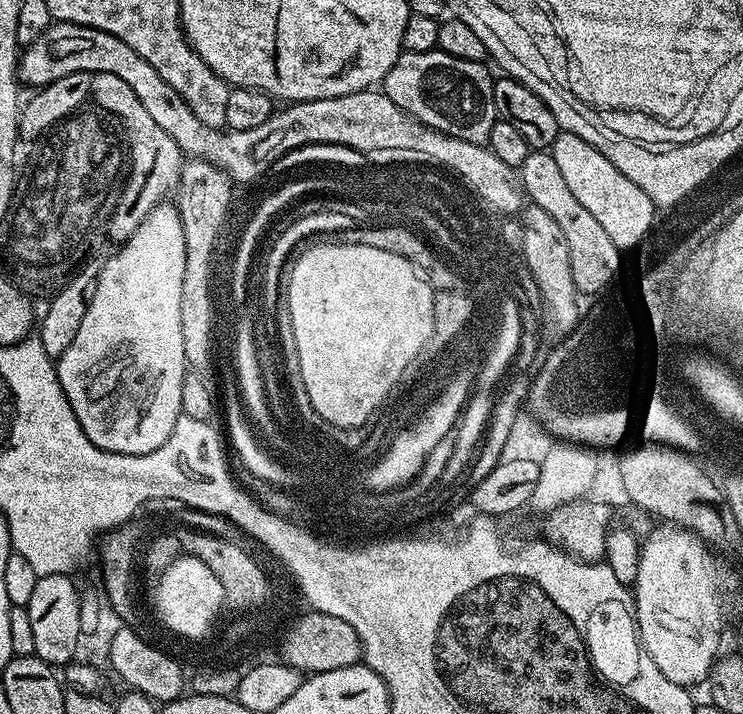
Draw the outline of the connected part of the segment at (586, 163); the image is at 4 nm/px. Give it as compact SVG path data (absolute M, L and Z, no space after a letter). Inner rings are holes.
M560 132L554 138L551 149L554 162L558 162L558 171L562 174L566 186L570 186L574 198L590 210L590 214L606 230L610 242L614 242L617 250L632 248L652 228L652 219L658 215L658 209L646 193L634 186L606 154L594 150L590 142L578 138L578 134Z

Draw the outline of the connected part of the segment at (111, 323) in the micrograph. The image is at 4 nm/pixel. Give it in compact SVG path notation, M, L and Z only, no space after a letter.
M161 202L158 206L154 206L154 210L150 210L150 214L146 214L142 226L138 226L138 230L134 230L132 237L124 244L119 245L115 249L116 253L108 261L103 261L100 277L96 280L96 286L92 289L88 298L88 309L82 318L82 326L78 326L78 335L74 338L74 342L70 342L66 354L62 354L55 361L58 382L66 394L66 398L74 410L74 418L78 418L86 438L90 438L90 442L94 442L94 446L98 446L102 450L117 452L123 456L145 456L154 450L158 450L158 446L162 442L166 442L166 438L170 438L170 434L178 422L178 406L182 404L185 358L184 347L182 346L180 305L182 274L184 274L186 265L186 244L182 222L180 221L180 209L175 203L168 203L172 202Z

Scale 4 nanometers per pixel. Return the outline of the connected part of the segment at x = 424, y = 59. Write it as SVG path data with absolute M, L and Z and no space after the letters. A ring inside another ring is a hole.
M433 50L430 52L401 51L398 62L386 74L382 91L406 114L410 114L418 122L430 126L447 136L462 138L466 142L487 145L490 138L490 126L497 120L494 106L493 73L487 72L487 67L478 62L466 62L462 58L454 58L450 54Z

